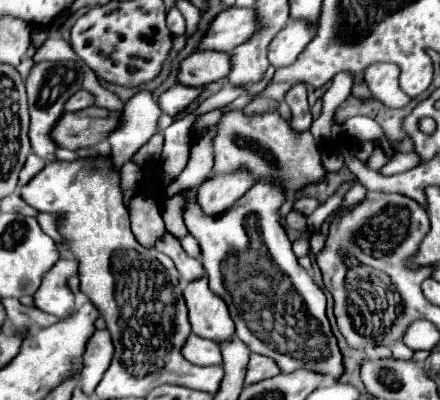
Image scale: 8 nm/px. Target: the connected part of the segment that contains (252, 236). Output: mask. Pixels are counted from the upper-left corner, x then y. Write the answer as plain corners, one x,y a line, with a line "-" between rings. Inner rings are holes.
263,180
255,184
245,196
241,196
221,216
205,216
195,202
195,194
189,194
189,206
185,210
185,224
187,224
189,234
195,236
199,246
203,248
203,268
207,270
209,288
219,298
223,298
225,304
229,306
231,318
237,328
235,332
237,338
243,340
251,352
257,352
261,356
275,360
281,372
293,372
293,370
303,368
309,372
321,372
323,376
331,376
337,382
345,374
343,356
339,352
337,338
333,336
329,320
325,316
323,292
319,290
315,280
307,274
307,270
299,266
291,250
291,242
283,226
279,224
277,210
283,204
283,200
285,200
283,190
275,186
271,180

